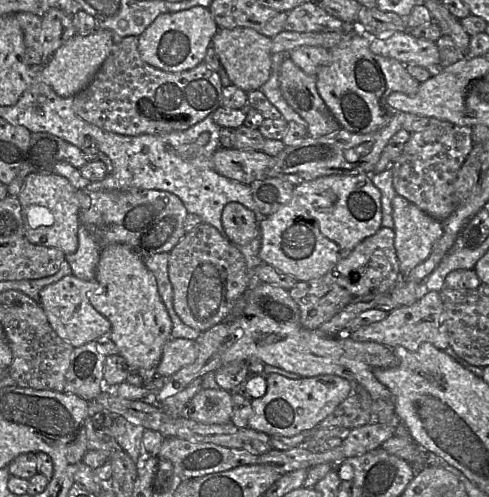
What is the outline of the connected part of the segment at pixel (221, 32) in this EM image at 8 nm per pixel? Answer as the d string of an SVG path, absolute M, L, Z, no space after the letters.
M251 28L219 29L211 43L232 84L249 91L259 90L269 79L272 66L272 38Z

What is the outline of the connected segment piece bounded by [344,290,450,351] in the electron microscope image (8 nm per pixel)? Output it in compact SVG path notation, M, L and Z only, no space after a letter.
M424 290L419 299L413 304L399 306L390 311L381 321L344 334L347 334L356 341L373 341L389 348L403 346L409 351L416 351L422 343L428 342L436 348L445 351L450 345L446 327L444 326L444 322L442 322L442 312L443 307L439 291Z

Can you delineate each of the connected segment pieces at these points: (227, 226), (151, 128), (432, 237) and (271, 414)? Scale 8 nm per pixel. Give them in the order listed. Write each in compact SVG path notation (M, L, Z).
M238 202L224 206L221 223L228 240L238 247L250 243L258 235L259 222L255 214Z
M126 36L119 43L113 45L112 50L102 63L92 81L82 91L73 97L73 110L82 120L108 132L128 136L137 136L142 134L164 134L173 131L186 130L206 118L208 115L212 114L221 104L222 88L223 86L218 72L211 70L203 62L194 68L182 72L166 72L147 64L142 60L139 54L138 37Z
M398 194L392 200L392 218L394 221L394 248L399 263L399 272L401 276L406 276L429 256L435 243L443 234L443 225L442 222Z
M277 373L266 375L267 389L262 397L251 399L253 412L248 421L248 427L268 434L293 437L304 431L315 431L319 424L330 415L335 408L354 391L354 384L348 379L337 375L319 375L290 379Z

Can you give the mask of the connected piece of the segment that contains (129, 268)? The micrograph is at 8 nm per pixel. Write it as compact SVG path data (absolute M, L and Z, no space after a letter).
M124 244L101 249L95 280L99 288L89 297L90 304L111 323L111 338L128 366L156 368L163 347L171 339L172 321L164 305L153 273L144 260Z

